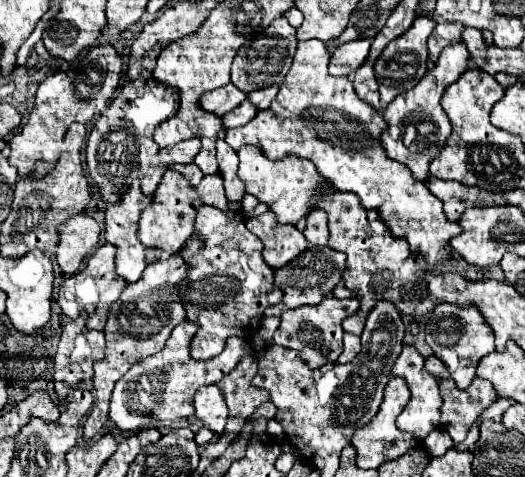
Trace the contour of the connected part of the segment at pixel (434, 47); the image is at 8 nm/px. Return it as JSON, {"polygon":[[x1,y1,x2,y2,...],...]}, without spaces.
{"polygon":[[447,22,447,24,437,24,431,38,429,38,429,44,427,44,427,50,429,50,429,62,435,64,441,50,445,46,451,46,451,44,459,44,463,42,463,30,465,26,461,26,461,22]]}

